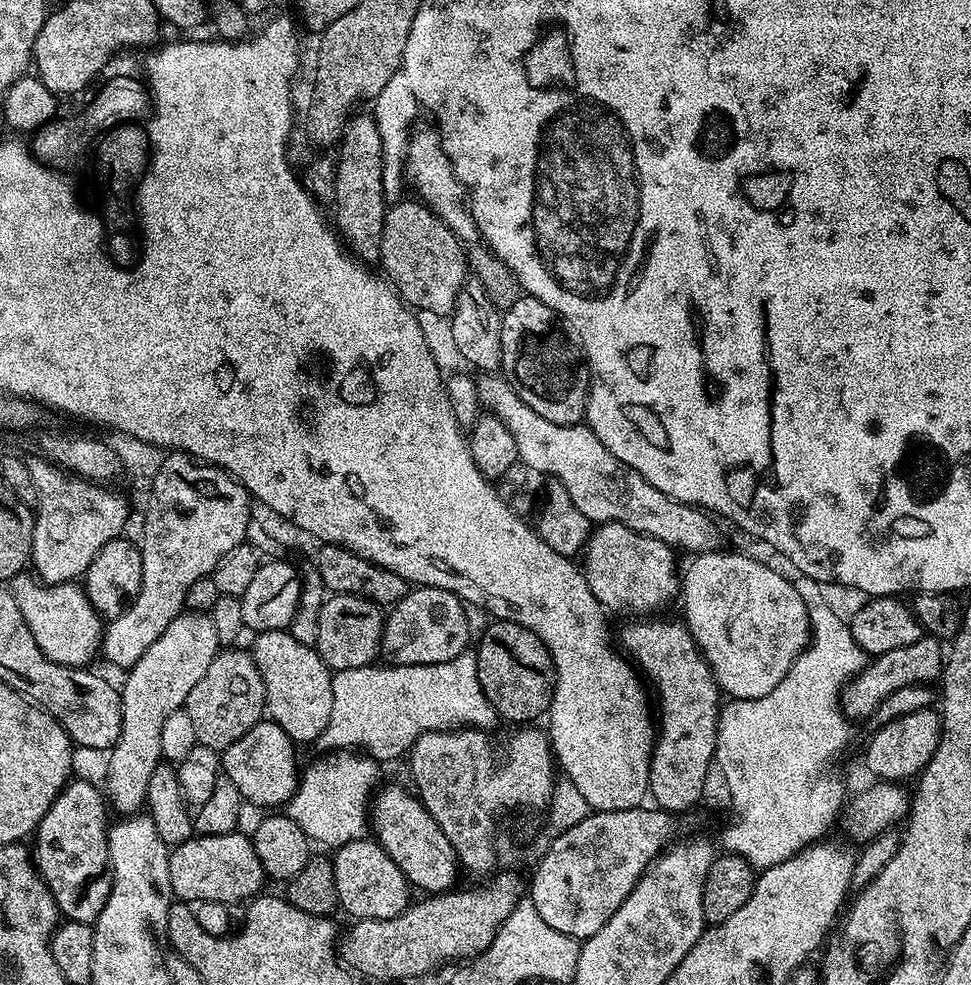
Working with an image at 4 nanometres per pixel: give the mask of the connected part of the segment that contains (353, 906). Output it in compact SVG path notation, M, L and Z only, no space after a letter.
M375 839L346 842L341 848L335 849L331 861L334 886L340 899L339 907L345 908L352 915L353 921L394 918L408 908L408 879L404 877L402 870L398 870L398 866L394 866L394 858L390 858L390 854L386 854L386 850Z

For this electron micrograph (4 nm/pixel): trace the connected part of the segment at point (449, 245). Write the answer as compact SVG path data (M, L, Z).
M412 198L395 201L386 211L380 239L380 266L408 306L421 313L451 317L457 296L468 278L463 245L424 202Z

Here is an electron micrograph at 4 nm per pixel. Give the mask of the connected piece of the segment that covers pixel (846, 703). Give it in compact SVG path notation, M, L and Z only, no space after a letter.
M921 635L918 642L910 646L902 646L899 650L886 650L886 654L875 657L865 663L857 676L852 677L840 693L840 710L849 721L864 720L875 717L880 703L894 690L902 690L902 686L911 684L931 685L932 680L939 681L946 659L945 649L941 641L931 635Z

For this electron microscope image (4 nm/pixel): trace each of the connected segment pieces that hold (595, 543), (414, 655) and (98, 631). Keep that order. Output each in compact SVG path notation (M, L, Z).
M610 522L609 524L596 524L591 529L591 535L589 536L587 543L584 545L582 551L582 559L584 558L584 564L582 563L582 571L586 582L590 586L590 590L594 594L594 598L601 606L603 606L609 613L612 612L637 612L635 615L640 618L647 617L649 614L660 614L664 607L671 602L672 599L677 599L678 593L682 588L682 576L678 571L676 572L676 556L677 553L666 542L658 542L658 538L650 538L646 534L641 532L635 532L630 530L626 526L622 526L618 522Z
M416 586L413 587L405 596L403 596L397 604L391 605L390 611L386 616L386 623L384 626L384 633L380 639L380 650L381 653L386 657L389 656L389 661L392 664L437 664L438 662L450 662L454 658L459 656L466 651L468 645L468 612L469 609L466 607L463 600L460 597L455 596L453 592L447 592L441 588L430 588L427 586Z
M21 574L11 581L10 591L16 597L18 606L22 610L22 618L26 618L26 622L30 626L30 634L34 634L34 642L38 642L38 646L42 650L42 654L46 654L46 658L71 668L91 665L91 660L98 656L102 648L102 617L94 610L94 606L88 600L88 595L85 594L79 583L47 585L37 579L35 575Z

